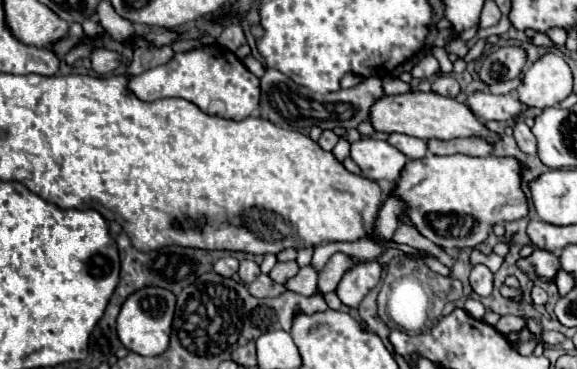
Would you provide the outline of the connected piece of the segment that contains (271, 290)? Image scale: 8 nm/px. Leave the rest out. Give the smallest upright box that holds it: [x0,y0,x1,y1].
[249,274,285,298]

